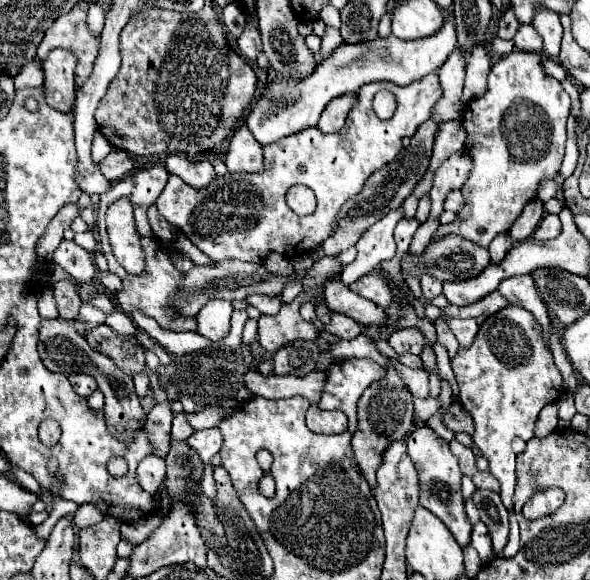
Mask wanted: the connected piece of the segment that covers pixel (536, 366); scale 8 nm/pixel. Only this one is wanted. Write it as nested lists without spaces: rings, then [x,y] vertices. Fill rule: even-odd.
[[[510,306],[504,308],[496,314],[492,314],[478,330],[474,342],[464,348],[460,346],[456,356],[452,358],[452,370],[456,374],[458,386],[460,386],[460,402],[464,410],[468,410],[474,418],[476,432],[474,432],[474,442],[482,450],[482,456],[490,462],[490,472],[500,480],[502,486],[502,502],[508,510],[512,510],[512,496],[514,496],[514,486],[516,486],[516,454],[510,450],[510,444],[514,436],[518,438],[532,438],[534,436],[534,422],[540,414],[540,410],[546,404],[552,404],[562,398],[564,394],[564,380],[562,374],[558,372],[552,352],[546,346],[546,340],[542,336],[542,326],[530,316],[530,312]]]

